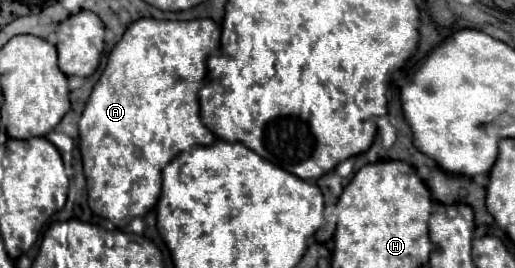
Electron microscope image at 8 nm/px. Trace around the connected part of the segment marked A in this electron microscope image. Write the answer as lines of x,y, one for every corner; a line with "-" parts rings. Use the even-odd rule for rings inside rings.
141,18
125,30
121,42
109,54
107,66
97,80
85,112
79,120
78,148
82,158
89,206
97,216
123,228
131,218
145,216
163,192
163,171
179,152
191,146
209,146
215,136
199,118
199,90
207,76
207,58
221,52
221,28
209,18
189,22

